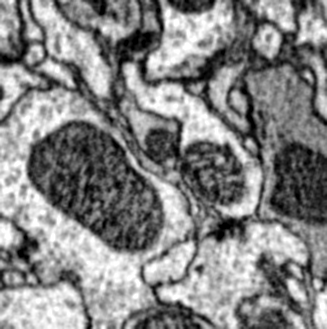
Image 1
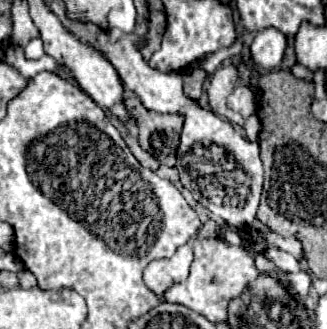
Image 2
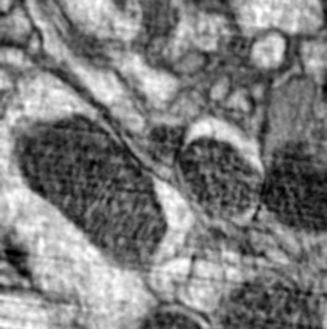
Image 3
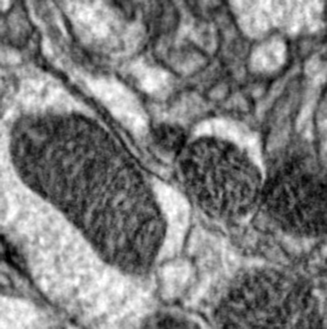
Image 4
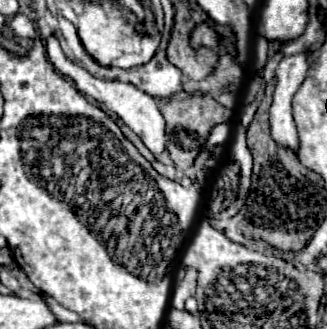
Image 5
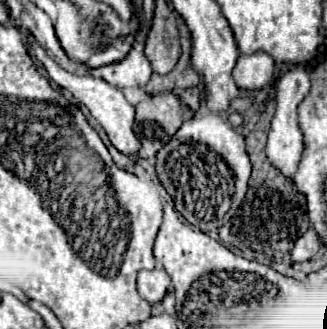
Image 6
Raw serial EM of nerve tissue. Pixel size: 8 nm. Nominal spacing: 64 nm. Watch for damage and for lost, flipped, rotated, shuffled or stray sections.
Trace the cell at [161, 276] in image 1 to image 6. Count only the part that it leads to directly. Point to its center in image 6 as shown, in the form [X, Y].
[152, 285]

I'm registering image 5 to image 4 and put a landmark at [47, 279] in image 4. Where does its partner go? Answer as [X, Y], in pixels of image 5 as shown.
[58, 282]

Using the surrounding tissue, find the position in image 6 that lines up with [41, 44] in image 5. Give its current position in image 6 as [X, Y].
[19, 31]

